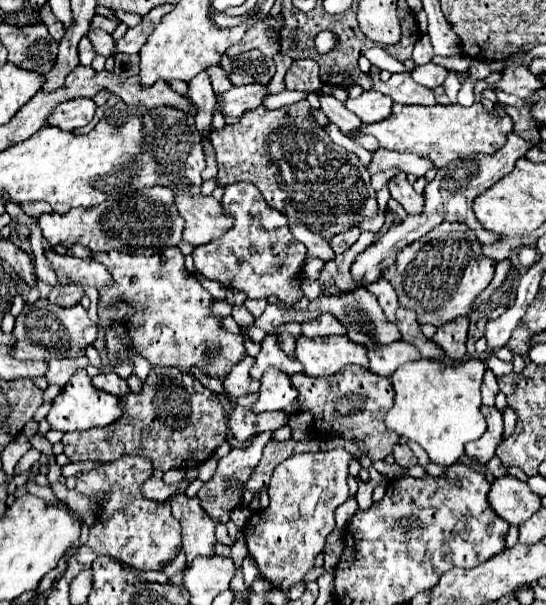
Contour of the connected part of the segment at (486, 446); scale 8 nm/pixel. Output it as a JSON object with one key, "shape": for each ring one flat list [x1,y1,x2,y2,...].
{"shape":[[482,405,482,415,486,417,488,429,478,441,472,441,470,445,466,445,466,455,472,459,478,459,480,463,488,463,502,441,504,427,502,427,502,413,496,407]]}

